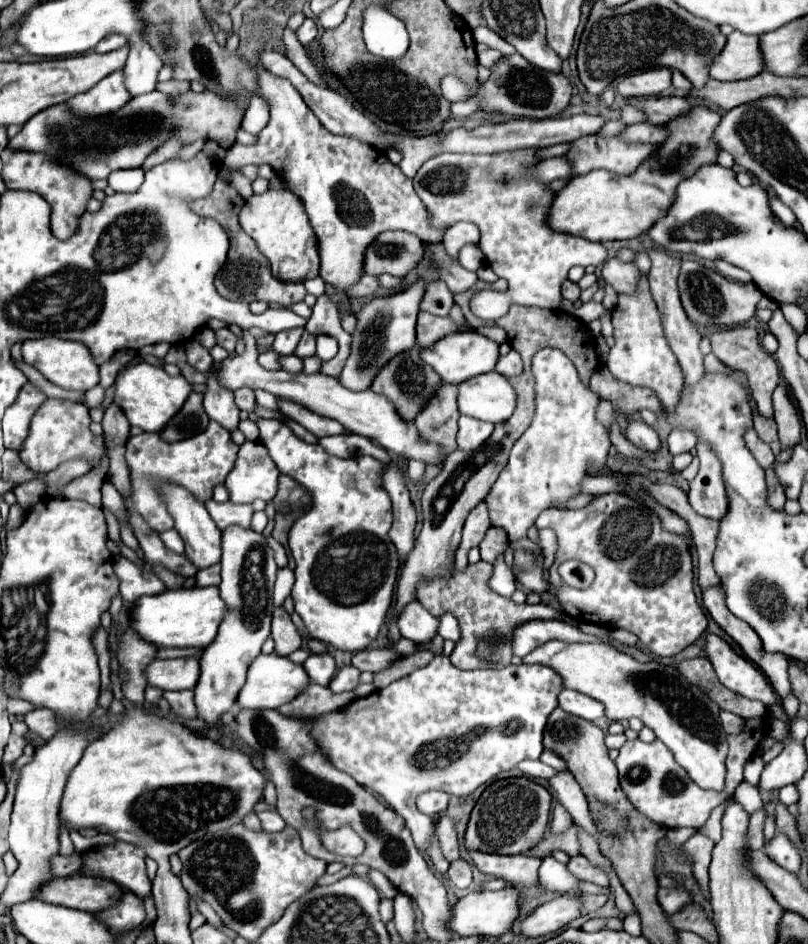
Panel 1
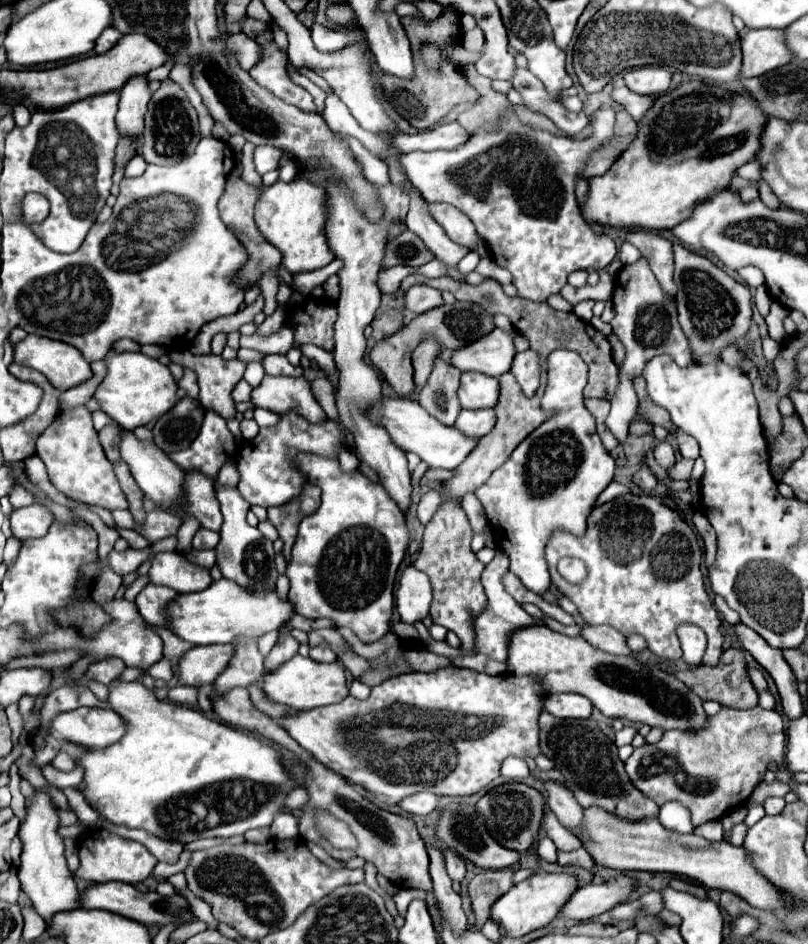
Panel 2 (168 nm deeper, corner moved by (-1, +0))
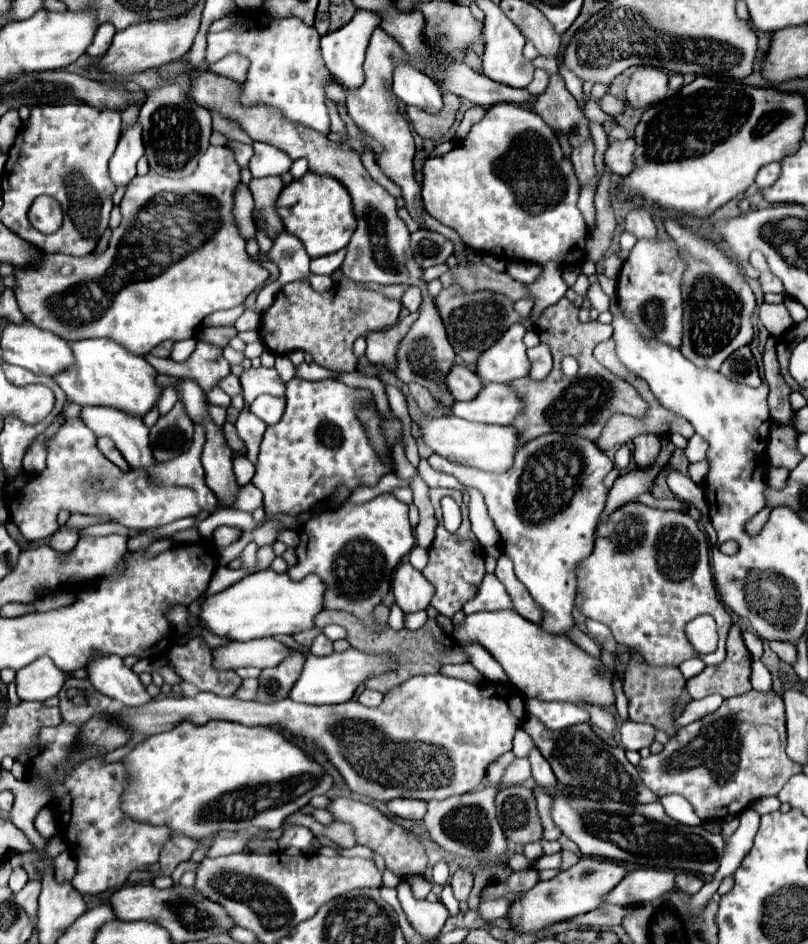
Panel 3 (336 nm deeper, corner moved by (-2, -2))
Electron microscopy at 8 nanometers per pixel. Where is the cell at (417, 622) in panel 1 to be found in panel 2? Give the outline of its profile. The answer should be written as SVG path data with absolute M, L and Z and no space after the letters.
M415 566L403 568L399 588L395 592L395 604L401 620L407 624L423 620L429 614L431 598L431 582L427 574L419 572Z

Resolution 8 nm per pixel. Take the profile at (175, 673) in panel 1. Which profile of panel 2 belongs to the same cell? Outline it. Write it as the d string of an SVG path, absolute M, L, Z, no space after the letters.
M233 644L197 646L189 650L179 662L179 678L187 686L207 686L229 666L233 658Z

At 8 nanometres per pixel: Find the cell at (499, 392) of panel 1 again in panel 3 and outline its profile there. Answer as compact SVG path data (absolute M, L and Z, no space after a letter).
M456 364L452 368L452 372L448 374L446 384L448 384L454 400L462 400L462 402L474 400L482 390L480 376L476 376L474 370L470 370L470 368L462 366L462 364Z

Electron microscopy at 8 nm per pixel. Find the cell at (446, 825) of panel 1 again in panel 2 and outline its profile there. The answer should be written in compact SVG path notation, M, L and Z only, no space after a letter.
M447 850L445 852L445 866L447 866L447 874L449 874L451 880L463 882L465 874L467 874L467 868L465 868L465 860L461 856L457 856L455 852Z

